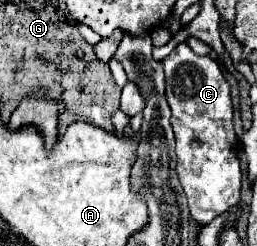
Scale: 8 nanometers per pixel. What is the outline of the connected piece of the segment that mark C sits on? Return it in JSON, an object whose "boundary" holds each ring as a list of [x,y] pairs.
{"boundary":[[[179,43],[161,63],[165,71],[165,95],[173,113],[171,125],[177,139],[177,175],[189,199],[191,217],[207,225],[239,201],[241,189],[229,83],[213,57],[195,55],[187,43]]]}

